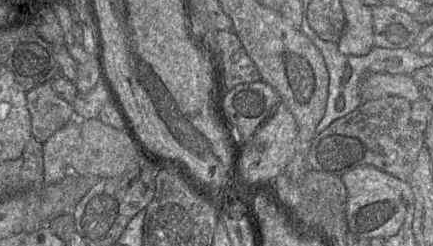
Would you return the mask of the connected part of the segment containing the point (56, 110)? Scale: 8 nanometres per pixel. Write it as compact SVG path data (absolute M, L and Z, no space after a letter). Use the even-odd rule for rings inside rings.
M45 82L28 91L26 100L31 135L41 143L76 118L72 105L55 93L52 82Z

